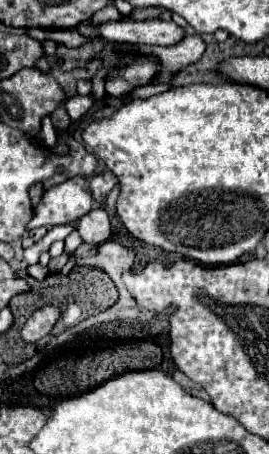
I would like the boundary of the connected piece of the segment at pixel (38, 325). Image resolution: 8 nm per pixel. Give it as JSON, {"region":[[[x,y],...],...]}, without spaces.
{"region":[[[44,306],[44,308],[36,310],[36,312],[26,320],[26,324],[24,324],[24,328],[22,328],[22,338],[24,338],[26,342],[36,342],[36,340],[44,338],[44,336],[52,330],[52,326],[56,324],[58,316],[60,316],[60,310],[54,308],[54,306]]]}

